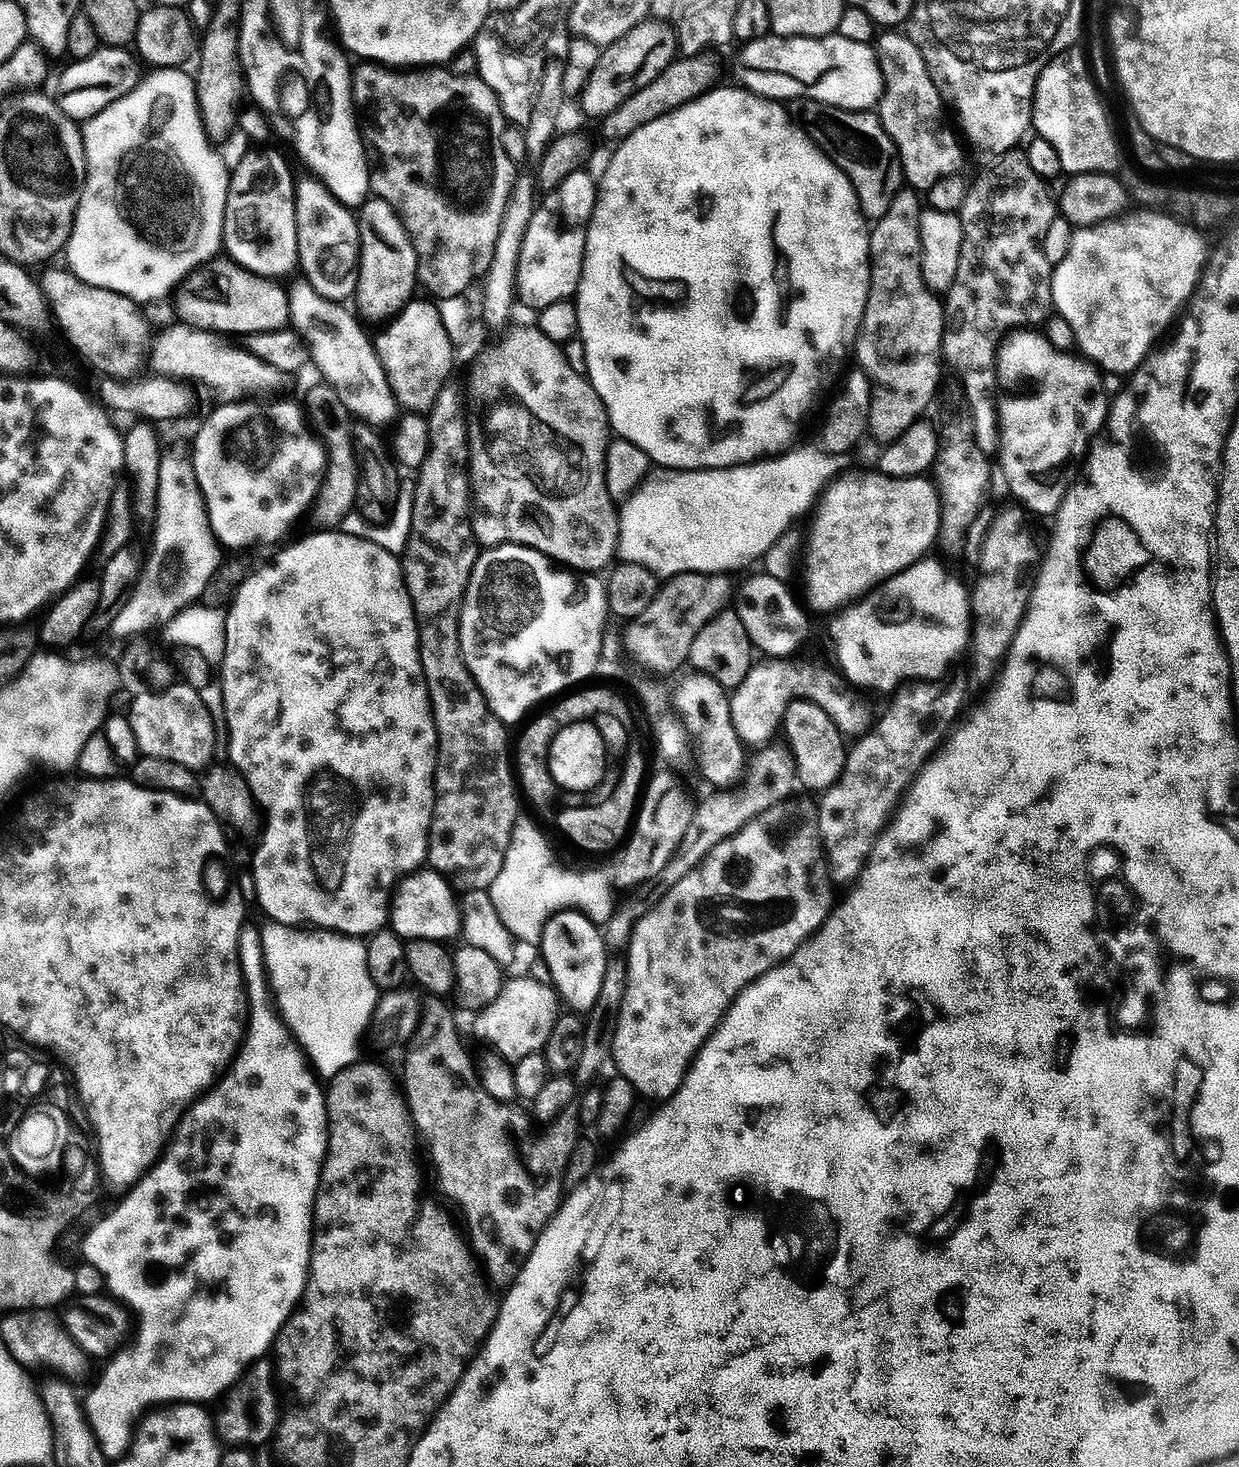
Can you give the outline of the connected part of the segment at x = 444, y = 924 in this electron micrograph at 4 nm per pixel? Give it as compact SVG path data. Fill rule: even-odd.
M417 870L409 872L397 883L390 901L390 927L409 940L449 942L461 935L461 901L448 879L439 872Z

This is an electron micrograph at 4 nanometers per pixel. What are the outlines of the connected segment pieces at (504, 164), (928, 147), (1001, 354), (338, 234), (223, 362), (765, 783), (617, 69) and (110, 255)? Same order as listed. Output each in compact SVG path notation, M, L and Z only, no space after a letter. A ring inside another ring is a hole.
M360 62L351 69L352 74L352 103L357 113L364 112L364 120L362 116L362 136L365 141L370 145L371 151L374 153L374 167L370 172L370 192L375 199L384 200L389 206L398 214L398 218L404 224L404 229L408 232L408 237L412 239L412 245L416 251L416 279L425 288L428 293L436 298L443 298L445 296L458 296L467 293L467 288L471 286L472 279L483 277L490 266L490 258L494 254L494 242L498 242L498 226L502 226L502 210L506 210L506 198L512 189L512 183L516 181L516 173L518 171L517 165L505 154L500 145L498 134L503 132L506 127L504 113L500 111L500 103L494 94L494 90L490 90L490 86L486 86L486 82L481 80L479 75L471 74L468 76L459 76L444 66L424 66L419 70L393 70L391 67L378 64L375 62Z
M884 30L877 35L874 47L876 61L884 79L878 105L880 125L894 142L907 187L926 190L934 186L938 178L957 175L964 164L964 152L960 149L962 140L950 120L948 125L944 117L944 99L930 78L930 70L918 46L903 31Z
M1011 331L996 349L996 376L1003 392L998 400L998 457L1000 468L1004 471L1004 480L1013 498L1021 500L1030 511L1051 517L1060 509L1090 445L1097 439L1096 431L1105 427L1110 396L1104 393L1101 373L1095 364L1084 358L1075 360L1075 355L1069 352L1059 352L1046 335L1036 332L1039 331Z
M304 174L296 180L296 201L294 202L294 222L296 223L296 263L301 277L322 298L339 302L353 295L356 290L356 277L360 275L360 235L353 209L340 203L328 187L311 175Z
M175 322L176 324L172 324L169 326L169 328L164 328L161 330L160 333L153 335L150 340L150 348L152 344L152 368L151 370L157 377L167 377L169 380L173 382L184 382L182 380L193 380L196 384L205 384L208 388L213 388L214 391L217 392L218 395L220 395L220 398L223 401L230 401L230 400L237 400L239 398L245 397L247 394L260 394L263 392L260 392L263 390L263 388L276 388L279 386L280 383L283 382L283 380L286 380L285 373L279 372L277 368L274 366L270 366L266 362L262 362L261 360L256 357L256 355L253 354L253 352L249 352L247 347L240 346L240 348L235 348L234 345L231 344L231 339L225 338L221 333L219 332L203 332L200 328L191 328L189 324L185 324L183 322Z
M764 746L759 749L756 757L749 759L746 764L746 775L739 790L716 790L713 796L708 796L701 802L696 813L691 813L684 825L684 836L676 847L675 854L666 862L660 872L659 881L672 887L690 870L694 870L726 838L730 838L746 822L750 822L758 814L762 814L770 806L781 804L793 795L792 791L800 788L800 780L796 777L796 767L791 752L787 747L772 748Z
M649 18L638 26L634 26L634 30L626 30L626 34L622 34L622 38L618 38L613 44L603 45L598 58L598 66L594 66L594 74L590 74L590 78L584 84L584 89L579 94L578 103L581 110L588 116L603 118L606 114L610 114L610 110L626 102L626 98L630 98L634 90L646 86L646 82L654 82L654 78L658 78L658 74L662 74L662 70L666 70L666 66L677 59L677 56L676 39L669 23L664 21L663 24L660 20Z
M179 67L158 68L148 73L137 84L136 89L118 102L110 102L106 110L94 114L83 121L82 135L84 137L84 189L80 192L80 201L76 207L76 216L72 219L72 229L68 234L66 253L68 252L67 267L82 282L95 288L114 290L130 300L160 300L163 296L173 295L172 287L180 284L195 268L203 266L207 260L217 259L216 251L221 251L224 242L224 211L228 197L229 165L224 165L219 156L212 150L208 142L209 133L200 118L200 108L196 105L196 82Z

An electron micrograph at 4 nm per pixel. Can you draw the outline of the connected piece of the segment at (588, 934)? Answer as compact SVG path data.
M575 910L555 912L540 931L539 955L550 970L552 987L569 1009L589 1010L596 1005L598 990L602 990L602 974L608 965L609 949L604 949L601 929L589 916Z

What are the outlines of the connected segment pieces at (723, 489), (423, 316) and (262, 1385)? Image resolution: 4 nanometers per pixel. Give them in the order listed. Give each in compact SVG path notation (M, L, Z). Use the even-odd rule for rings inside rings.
M797 446L789 447L787 450L771 458L753 460L750 464L736 464L733 468L694 468L691 470L681 470L678 468L657 467L655 470L649 471L644 483L641 484L627 500L623 501L622 507L619 509L619 559L629 564L641 564L642 566L646 566L660 578L671 578L683 572L731 573L733 571L732 568L738 568L742 564L748 564L751 560L759 561L764 553L770 550L770 546L773 542L775 542L782 533L789 531L789 529L795 525L792 523L794 523L808 507L811 509L813 505L819 501L824 490L828 488L837 477L849 471L848 459L850 459L850 456L847 452L829 454L820 451L819 447L816 446L812 446L812 448L796 447Z
M409 300L374 336L376 353L392 393L396 395L396 403L403 407L405 404L408 410L431 409L438 390L449 379L448 370L452 366L454 342L446 326L442 326L439 307L428 300Z
M261 1358L248 1365L244 1375L228 1389L223 1397L224 1405L214 1416L216 1435L228 1446L253 1446L264 1444L268 1439L277 1435L282 1415L282 1400L276 1393L278 1377L273 1361Z

